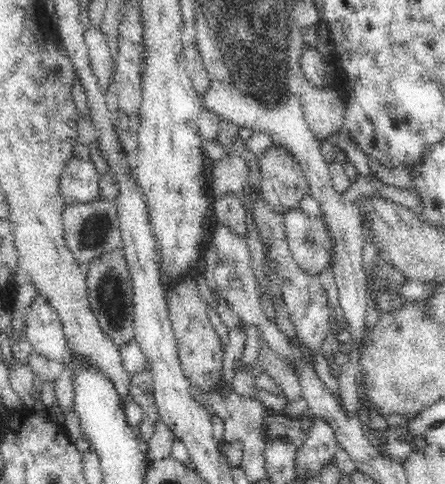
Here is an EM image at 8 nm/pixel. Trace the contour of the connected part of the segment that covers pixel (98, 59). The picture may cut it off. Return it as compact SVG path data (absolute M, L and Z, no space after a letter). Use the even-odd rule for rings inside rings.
M90 27L84 33L84 42L88 49L91 71L97 77L99 87L106 92L107 86L111 82L111 76L113 76L113 64L107 40L99 28Z

